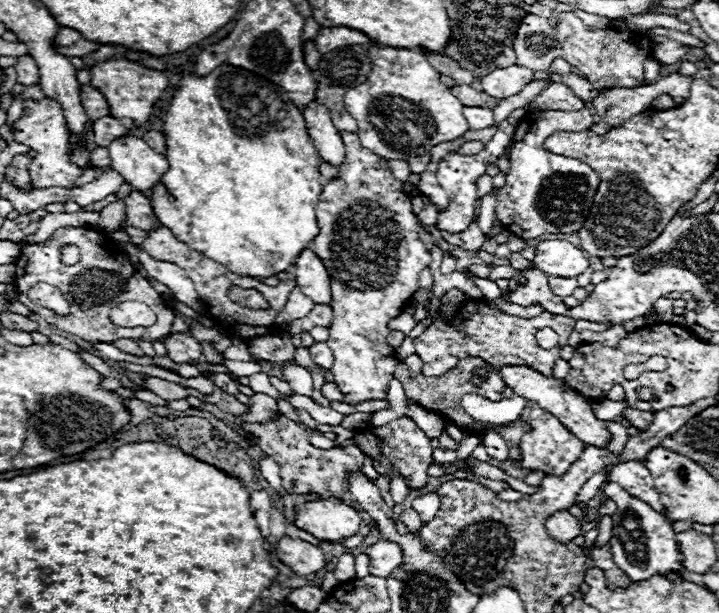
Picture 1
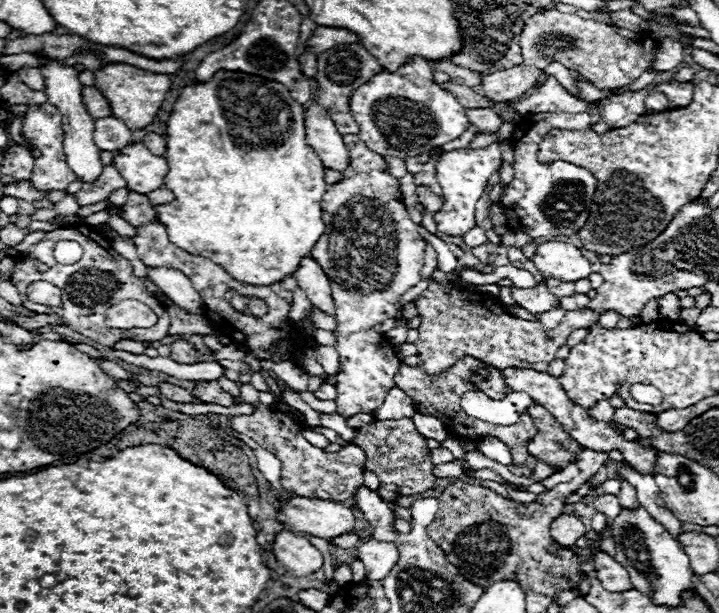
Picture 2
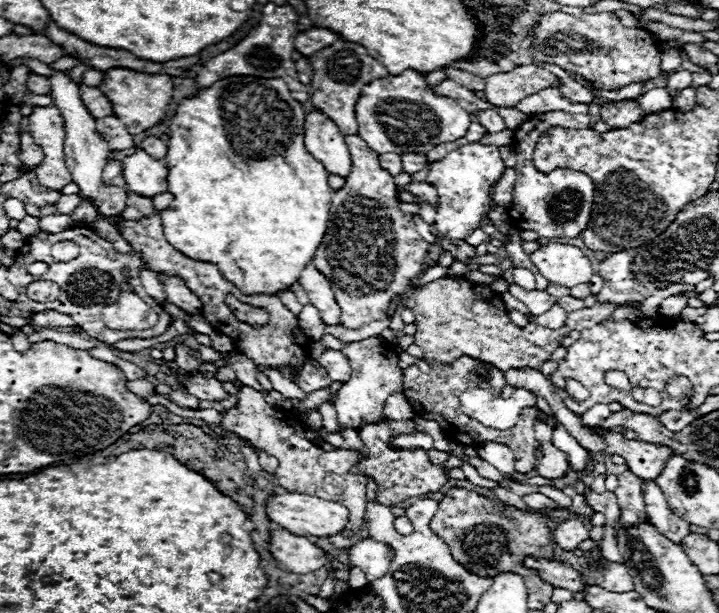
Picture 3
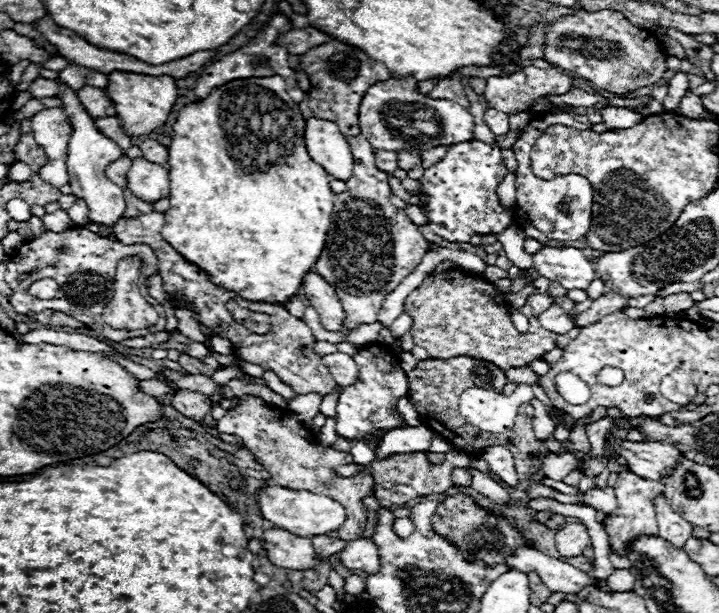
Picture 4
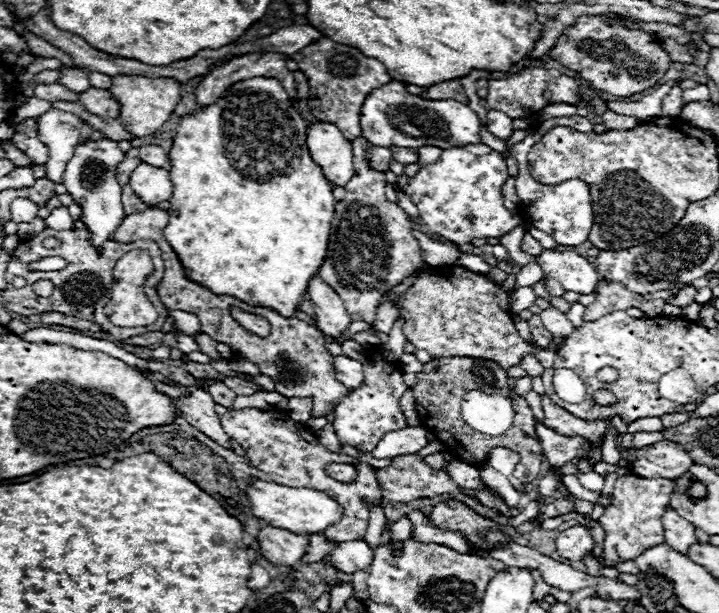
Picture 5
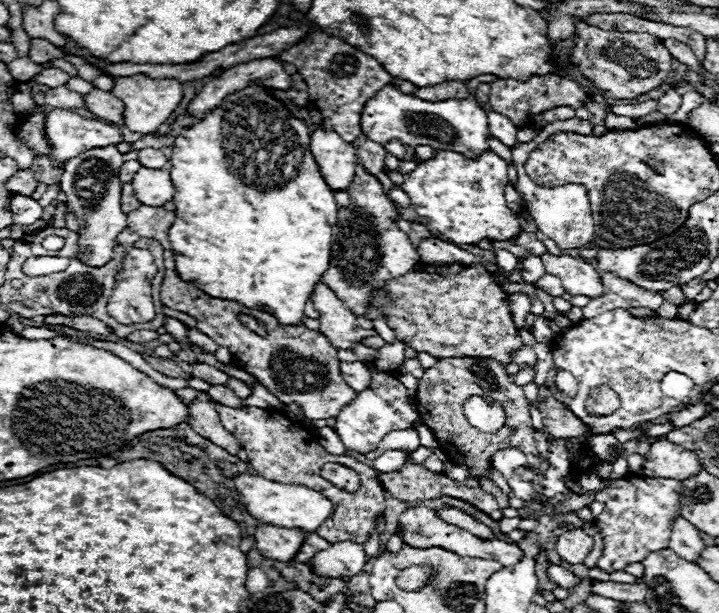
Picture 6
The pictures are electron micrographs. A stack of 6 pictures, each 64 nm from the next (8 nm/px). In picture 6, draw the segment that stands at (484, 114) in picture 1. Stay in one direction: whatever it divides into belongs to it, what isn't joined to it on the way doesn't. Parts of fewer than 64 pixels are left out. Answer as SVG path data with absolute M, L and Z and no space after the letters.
M490 110L488 112L488 128L490 128L490 134L494 138L498 138L502 144L506 144L508 148L514 148L518 144L518 140L516 140L518 128L506 116Z

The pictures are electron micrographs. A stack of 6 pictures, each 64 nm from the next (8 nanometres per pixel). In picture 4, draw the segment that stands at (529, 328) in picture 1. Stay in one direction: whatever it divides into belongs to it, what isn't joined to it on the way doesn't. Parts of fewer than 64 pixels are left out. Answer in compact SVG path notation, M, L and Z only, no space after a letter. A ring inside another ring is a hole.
M450 268L442 274L424 278L424 282L408 294L406 312L414 322L410 328L414 344L424 348L430 358L440 360L470 356L494 362L502 370L520 368L550 352L558 338L558 334L544 330L536 316L530 320L530 332L520 334L510 320L504 292L496 290L488 280L460 272L460 268ZM616 292L602 294L598 300L592 302L592 306L590 306L588 310L584 310L584 312L578 316L578 324L576 324L576 326L594 324L594 322L598 322L602 316L612 314L612 312L616 312L616 310L622 310L626 304L628 304L628 298L622 296L622 294L616 294Z

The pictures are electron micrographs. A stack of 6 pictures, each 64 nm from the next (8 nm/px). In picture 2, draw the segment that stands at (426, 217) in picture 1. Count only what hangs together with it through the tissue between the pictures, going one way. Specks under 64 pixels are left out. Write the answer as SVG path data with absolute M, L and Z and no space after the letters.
M418 186L416 194L418 194L418 202L424 206L426 212L436 212L442 208L442 200L432 190L428 190L426 186Z

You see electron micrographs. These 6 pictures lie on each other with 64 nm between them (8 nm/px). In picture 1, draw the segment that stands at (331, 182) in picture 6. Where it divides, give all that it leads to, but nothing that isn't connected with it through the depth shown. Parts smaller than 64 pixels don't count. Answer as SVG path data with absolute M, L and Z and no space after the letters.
M310 102L302 108L302 116L306 122L308 136L314 148L318 150L320 158L332 166L340 166L346 158L346 148L340 132L332 124L328 108L320 106L318 102Z

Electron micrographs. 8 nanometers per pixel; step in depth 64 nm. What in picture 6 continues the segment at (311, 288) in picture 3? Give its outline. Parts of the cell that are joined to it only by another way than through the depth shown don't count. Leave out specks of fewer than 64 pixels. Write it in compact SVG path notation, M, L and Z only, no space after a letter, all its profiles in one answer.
M324 282L316 286L312 302L320 314L320 332L328 336L334 348L352 350L352 344L360 344L370 336L368 330L356 326L356 316L336 298L336 294Z

